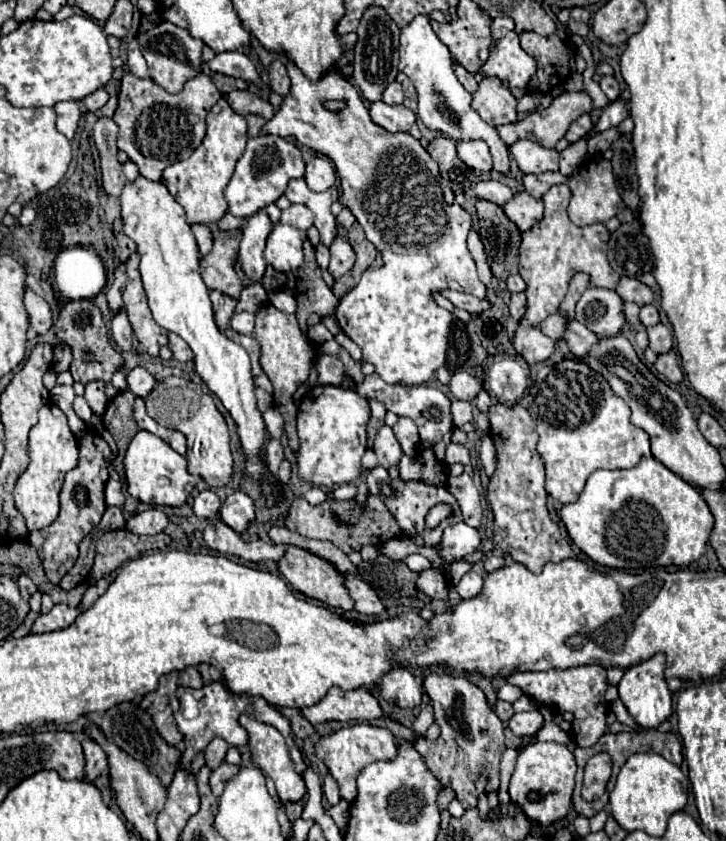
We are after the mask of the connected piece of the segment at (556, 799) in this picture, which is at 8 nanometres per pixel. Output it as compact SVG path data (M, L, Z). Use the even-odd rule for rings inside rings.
M535 741L535 743L527 745L517 757L517 767L515 767L515 773L509 783L511 801L517 803L529 819L533 819L541 825L563 819L571 807L575 773L577 773L575 755L565 745L553 743L553 741L551 743ZM531 793L539 793L541 801L531 801Z

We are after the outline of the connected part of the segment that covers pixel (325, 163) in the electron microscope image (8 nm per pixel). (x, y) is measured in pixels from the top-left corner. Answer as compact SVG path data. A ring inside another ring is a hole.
M315 155L307 163L305 171L305 183L311 191L327 191L329 187L335 185L335 167L329 157L325 155Z

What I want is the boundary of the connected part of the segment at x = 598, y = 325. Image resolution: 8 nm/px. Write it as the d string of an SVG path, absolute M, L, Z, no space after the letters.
M589 287L577 303L577 321L597 337L615 337L625 325L621 297L611 289Z

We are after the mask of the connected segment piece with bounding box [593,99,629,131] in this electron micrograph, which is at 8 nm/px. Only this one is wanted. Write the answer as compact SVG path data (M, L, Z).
M617 99L617 101L613 101L613 103L609 103L605 109L603 109L603 115L599 117L599 121L595 123L595 131L605 131L605 129L609 129L609 127L617 127L623 119L627 119L629 117L629 111L627 111L627 107L625 107L625 103L621 101L621 99Z

